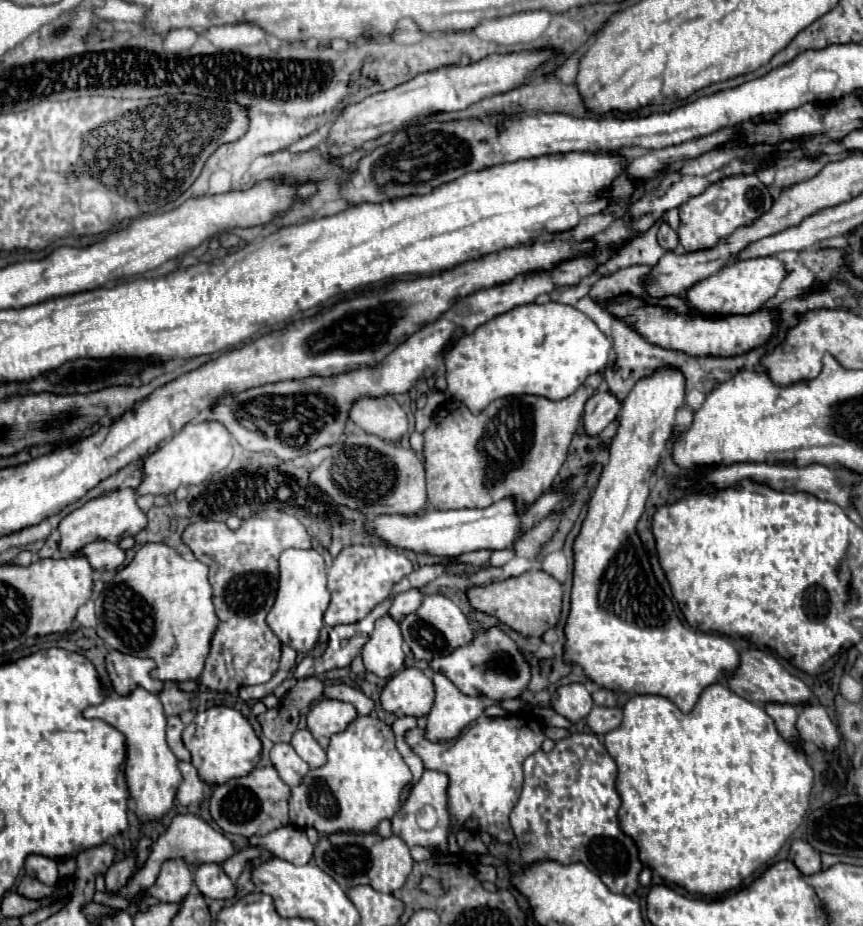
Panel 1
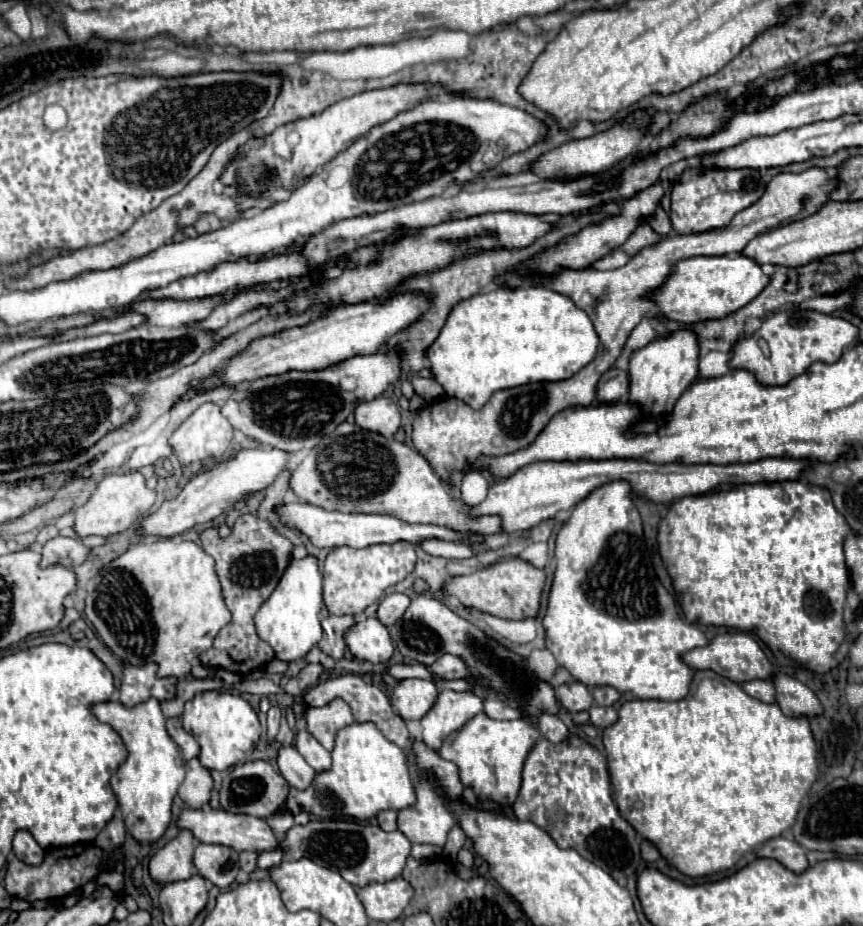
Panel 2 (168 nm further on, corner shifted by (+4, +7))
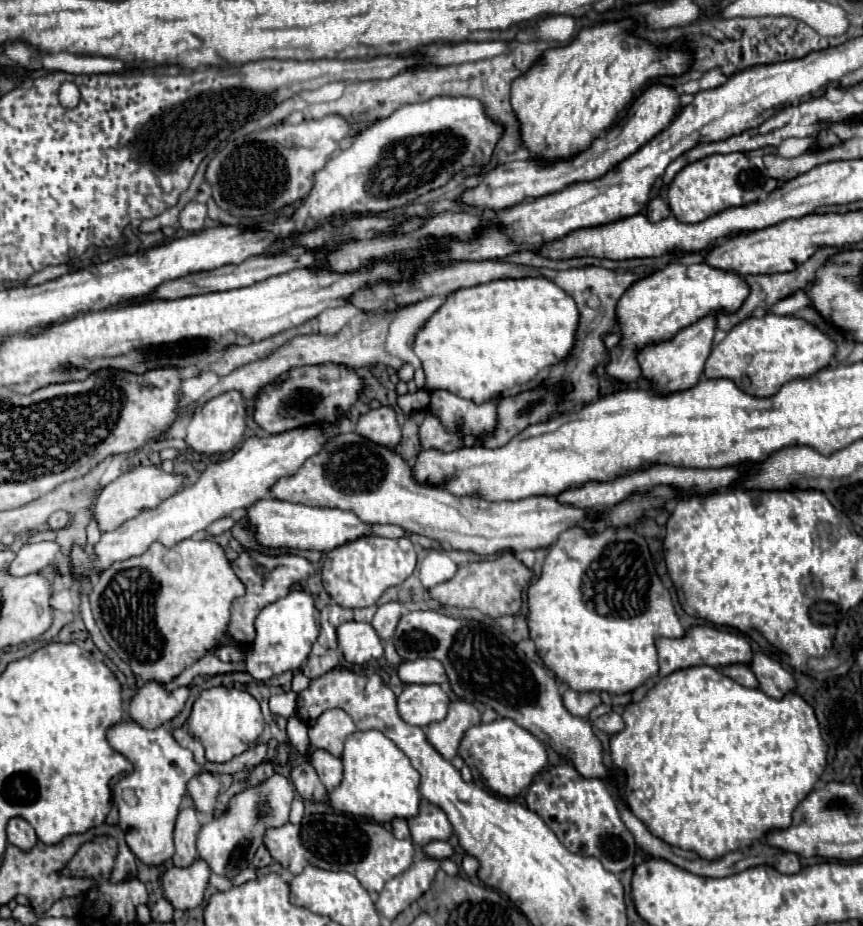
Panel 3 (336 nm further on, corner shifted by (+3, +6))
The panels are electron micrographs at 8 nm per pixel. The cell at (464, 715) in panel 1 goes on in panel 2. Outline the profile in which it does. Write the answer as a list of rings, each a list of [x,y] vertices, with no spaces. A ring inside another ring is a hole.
[[[443,689],[433,709],[421,719],[423,743],[429,749],[439,751],[443,741],[453,731],[463,727],[465,721],[469,721],[481,711],[483,711],[483,701],[475,693],[469,693],[469,691],[455,693],[451,689]]]

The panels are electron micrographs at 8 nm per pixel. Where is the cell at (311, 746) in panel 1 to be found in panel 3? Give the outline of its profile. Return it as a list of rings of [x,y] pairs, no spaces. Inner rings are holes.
[[[314,748],[310,752],[308,762],[314,766],[314,770],[316,770],[318,778],[322,780],[322,784],[326,786],[326,790],[332,790],[334,786],[340,784],[340,780],[342,780],[342,760],[340,758],[332,756],[326,750]]]

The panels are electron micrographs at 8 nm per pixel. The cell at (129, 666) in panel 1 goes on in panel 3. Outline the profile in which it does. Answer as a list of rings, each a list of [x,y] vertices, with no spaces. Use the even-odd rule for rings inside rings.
[[[146,682],[136,688],[130,700],[130,716],[142,726],[162,726],[168,724],[182,708],[188,698],[188,688],[176,688],[168,692],[160,682]]]

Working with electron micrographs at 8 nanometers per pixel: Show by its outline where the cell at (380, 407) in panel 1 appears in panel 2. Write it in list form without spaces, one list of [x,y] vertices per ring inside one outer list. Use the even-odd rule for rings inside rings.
[[[377,397],[369,403],[361,403],[355,409],[355,423],[367,431],[381,433],[383,437],[393,437],[401,427],[399,405],[389,397]]]

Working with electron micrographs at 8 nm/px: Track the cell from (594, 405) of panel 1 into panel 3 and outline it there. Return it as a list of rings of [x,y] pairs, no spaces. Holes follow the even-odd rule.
[[[672,262],[638,282],[634,282],[624,296],[618,300],[616,314],[622,328],[622,342],[610,350],[610,362],[606,364],[606,378],[618,384],[634,384],[640,380],[640,366],[636,362],[636,352],[648,344],[656,344],[672,338],[678,330],[698,322],[708,314],[732,314],[748,298],[748,282],[728,270],[714,268],[706,262],[680,264]]]

